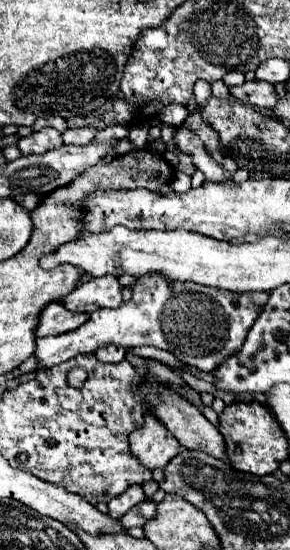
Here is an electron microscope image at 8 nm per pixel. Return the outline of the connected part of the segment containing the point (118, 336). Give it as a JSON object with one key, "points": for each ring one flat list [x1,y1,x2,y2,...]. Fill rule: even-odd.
{"points":[[158,275,140,277,134,285,132,299,118,309,94,311,90,319,72,333,38,337,34,349,34,357,38,359,36,369,56,367,80,353,94,353,98,347,112,343,124,349,152,345,174,353,186,365,212,371,224,357,242,347,266,301,268,293,232,293,198,283,168,281]]}

